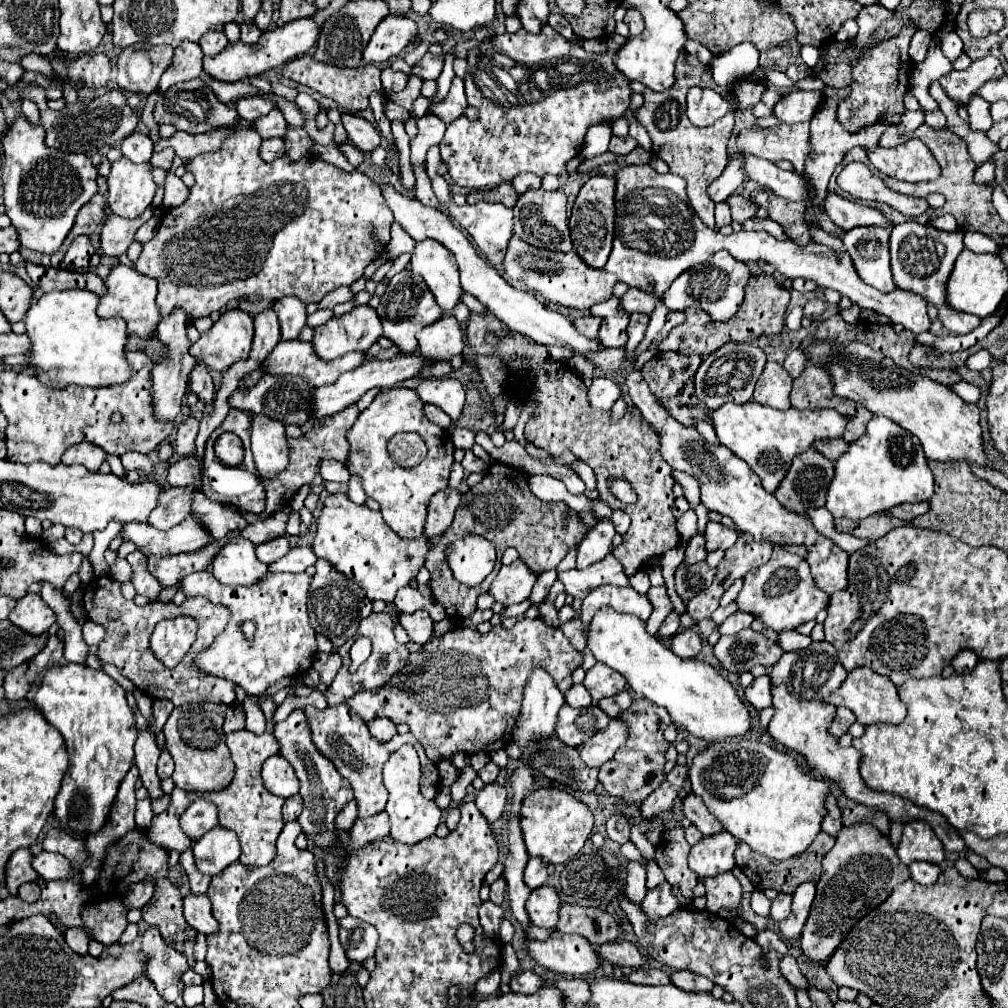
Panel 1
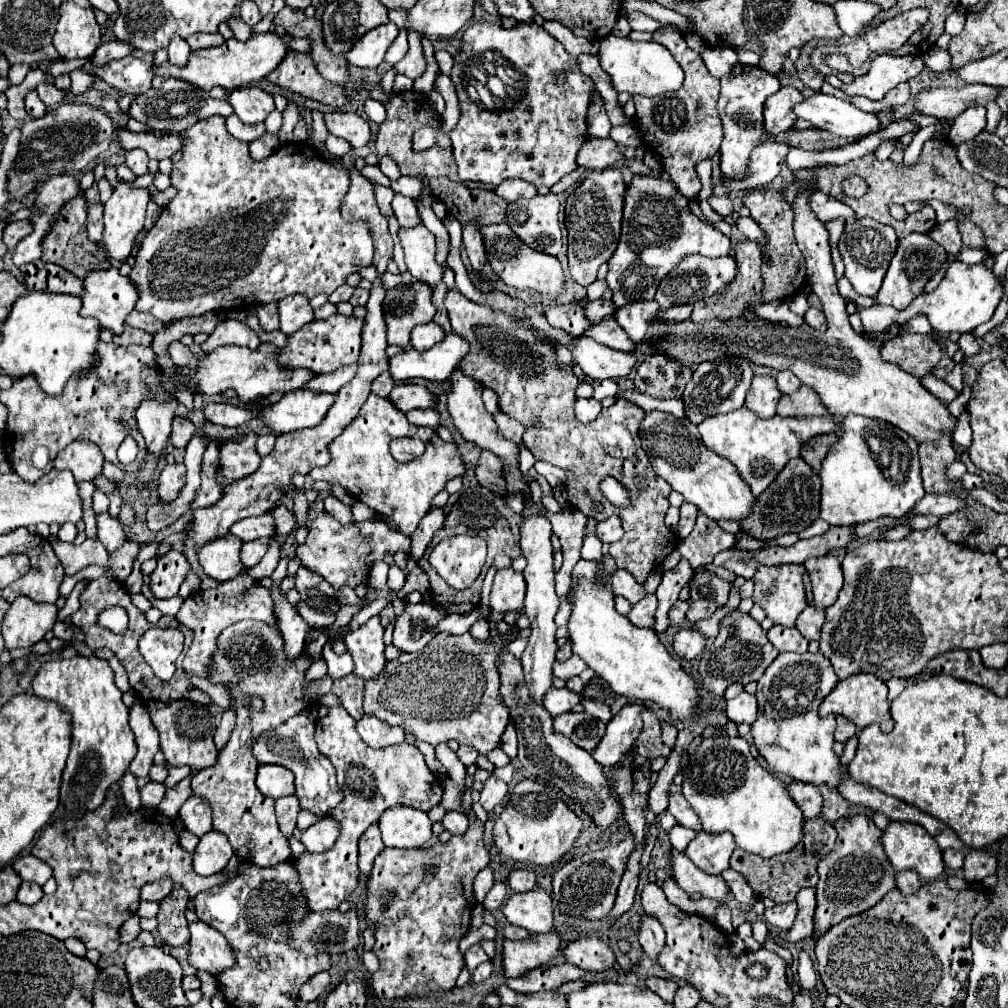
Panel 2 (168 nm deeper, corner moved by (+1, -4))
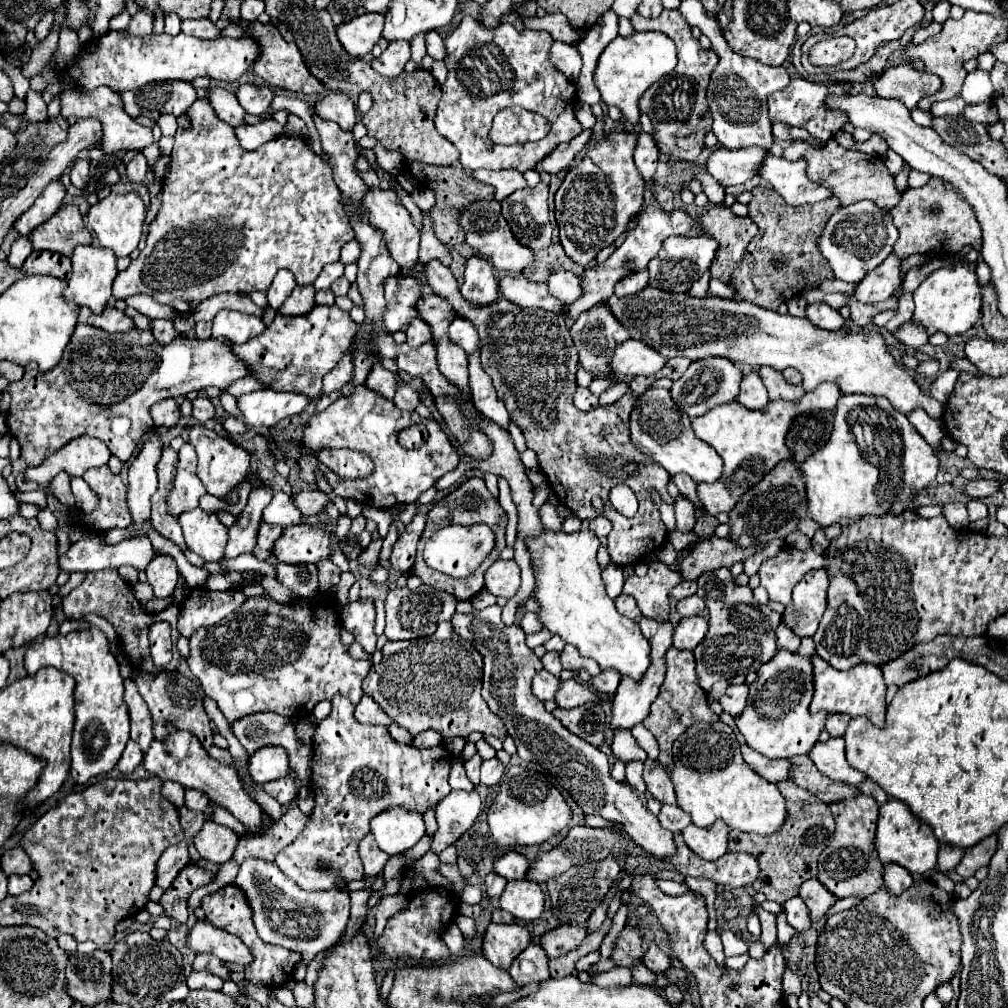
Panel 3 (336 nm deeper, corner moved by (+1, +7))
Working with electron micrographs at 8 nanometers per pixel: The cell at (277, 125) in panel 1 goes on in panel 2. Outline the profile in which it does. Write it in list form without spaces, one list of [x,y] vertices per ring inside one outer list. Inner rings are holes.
[[[230,115],[226,119],[226,127],[228,127],[230,135],[234,135],[236,139],[246,141],[246,143],[252,143],[254,139],[258,139],[258,137],[262,137],[266,133],[266,125],[264,123],[248,125],[248,123],[242,123],[236,115]]]

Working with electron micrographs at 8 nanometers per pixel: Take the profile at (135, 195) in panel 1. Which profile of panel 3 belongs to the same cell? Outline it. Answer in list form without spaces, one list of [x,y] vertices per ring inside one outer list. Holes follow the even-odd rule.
[[[136,192],[110,194],[90,208],[90,212],[86,216],[86,224],[98,238],[100,246],[110,248],[114,252],[114,256],[130,256],[132,250],[136,250],[136,246],[140,242],[144,218],[146,218],[146,206]]]

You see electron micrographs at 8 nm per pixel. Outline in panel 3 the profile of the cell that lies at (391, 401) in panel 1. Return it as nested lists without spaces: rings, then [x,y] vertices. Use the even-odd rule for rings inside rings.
[[[358,386],[350,396],[340,396],[334,400],[326,410],[314,414],[304,428],[302,436],[302,454],[298,458],[298,470],[300,480],[308,484],[316,484],[314,470],[320,470],[328,484],[332,486],[332,492],[340,498],[352,498],[362,506],[372,508],[392,508],[398,504],[412,504],[422,492],[426,492],[440,476],[454,470],[460,464],[460,456],[452,448],[446,434],[440,430],[440,426],[434,420],[422,420],[414,412],[404,412],[392,404],[392,400],[376,396],[376,392]],[[424,422],[430,438],[424,446],[416,450],[406,450],[398,444],[398,432],[410,424]],[[324,448],[350,448],[358,452],[366,452],[374,464],[376,470],[366,480],[342,480],[332,470],[328,470],[324,464],[320,464],[314,456],[314,452]]]

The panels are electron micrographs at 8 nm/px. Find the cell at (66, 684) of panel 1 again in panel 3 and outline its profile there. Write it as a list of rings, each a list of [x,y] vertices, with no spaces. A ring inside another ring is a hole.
[[[100,628],[76,630],[66,636],[40,636],[36,638],[26,654],[24,668],[28,674],[36,674],[42,666],[54,666],[76,680],[76,724],[72,732],[72,770],[70,776],[84,784],[86,780],[98,776],[100,772],[110,772],[130,738],[128,706],[124,702],[124,686],[120,676],[120,666],[110,650],[108,638]]]

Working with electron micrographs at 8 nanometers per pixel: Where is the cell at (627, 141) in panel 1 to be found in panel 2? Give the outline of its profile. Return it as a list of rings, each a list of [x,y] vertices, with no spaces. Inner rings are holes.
[[[588,137],[584,141],[584,145],[580,147],[580,151],[578,151],[576,163],[580,167],[604,171],[604,169],[608,169],[610,165],[616,165],[622,159],[624,159],[624,153],[622,153],[620,145],[614,139]]]

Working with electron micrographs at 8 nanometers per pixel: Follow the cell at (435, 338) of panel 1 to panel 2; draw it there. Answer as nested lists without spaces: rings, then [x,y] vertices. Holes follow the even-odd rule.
[[[426,323],[420,327],[414,327],[412,331],[412,347],[416,351],[426,351],[428,347],[434,347],[446,337],[446,331],[438,323]]]

